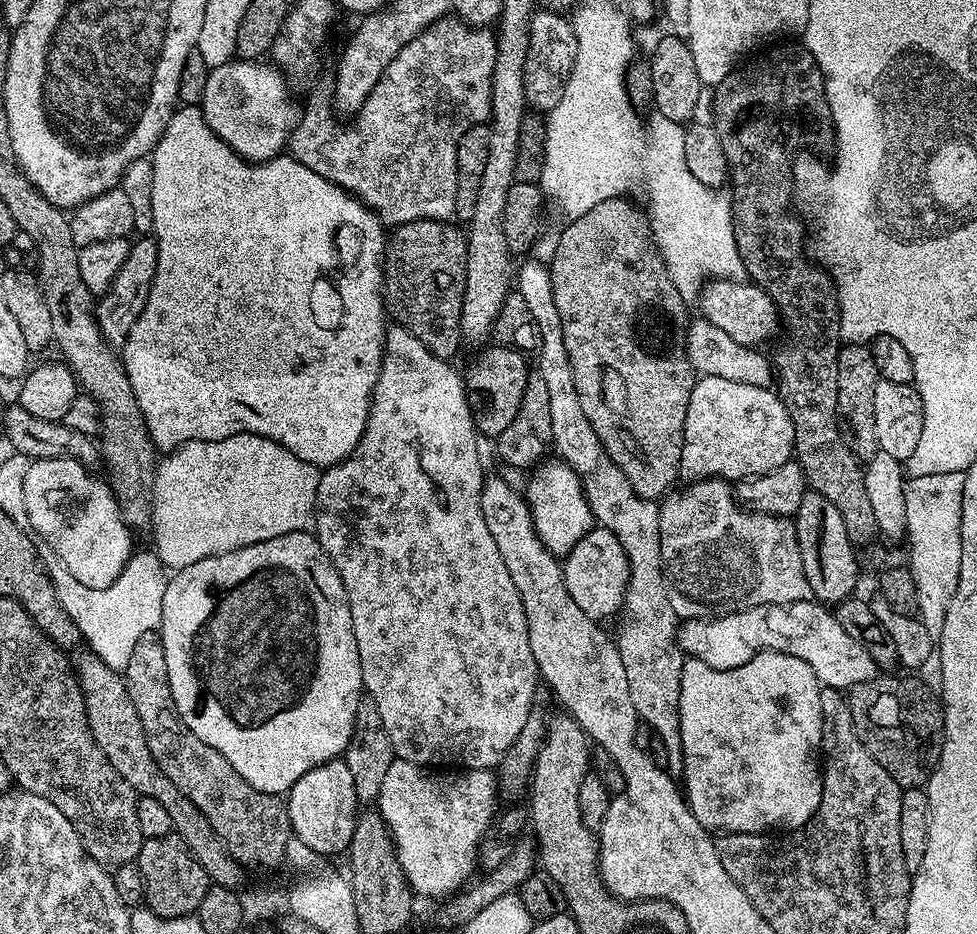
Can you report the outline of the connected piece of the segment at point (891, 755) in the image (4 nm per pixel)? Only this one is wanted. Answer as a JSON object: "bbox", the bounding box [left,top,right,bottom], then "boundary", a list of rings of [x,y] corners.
{"bbox":[847,674,944,789],"boundary":[[[880,674],[867,680],[865,684],[855,684],[847,693],[850,714],[854,722],[854,730],[870,750],[870,754],[884,769],[898,781],[901,789],[918,788],[927,785],[932,776],[932,769],[940,761],[940,751],[944,741],[944,710],[942,701],[929,685],[912,674],[892,676],[896,674]]]}

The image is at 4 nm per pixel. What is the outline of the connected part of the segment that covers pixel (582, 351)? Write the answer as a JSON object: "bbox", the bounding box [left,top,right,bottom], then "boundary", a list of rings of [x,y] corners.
{"bbox":[550,196,698,502],"boundary":[[[615,196],[606,202],[600,202],[598,206],[594,206],[594,210],[590,210],[586,215],[567,221],[568,225],[565,226],[564,233],[555,237],[556,249],[550,261],[552,293],[554,294],[554,306],[558,306],[558,318],[562,318],[562,338],[566,342],[566,354],[570,358],[570,370],[574,374],[574,386],[578,390],[578,402],[582,404],[582,414],[586,414],[586,418],[590,422],[590,426],[594,426],[594,434],[598,434],[606,454],[620,467],[622,474],[630,482],[630,486],[642,498],[656,502],[673,487],[671,484],[680,476],[686,406],[690,406],[690,394],[694,390],[698,376],[692,370],[692,363],[686,347],[690,323],[690,315],[688,316],[687,310],[684,309],[686,297],[678,294],[678,290],[666,270],[664,260],[652,237],[652,228],[648,225],[645,209],[643,207],[635,208],[628,200],[631,199]]]}

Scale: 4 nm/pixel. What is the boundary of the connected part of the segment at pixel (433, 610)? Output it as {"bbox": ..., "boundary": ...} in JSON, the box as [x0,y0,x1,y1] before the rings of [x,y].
{"bbox":[314,326,538,770],"boundary":[[[392,326],[387,329],[386,339],[384,341],[384,355],[380,365],[380,377],[372,391],[372,405],[368,411],[366,430],[362,434],[360,444],[356,447],[356,451],[348,459],[343,460],[341,464],[334,464],[332,467],[325,468],[321,471],[320,481],[318,482],[318,494],[316,495],[314,535],[319,540],[322,550],[326,550],[326,554],[334,562],[334,566],[342,578],[342,586],[346,586],[346,594],[350,602],[350,618],[354,622],[354,638],[358,642],[358,662],[362,666],[364,691],[367,699],[372,700],[374,706],[378,706],[378,714],[382,714],[382,726],[386,726],[386,734],[390,734],[390,746],[392,747],[393,757],[398,760],[405,760],[406,762],[414,762],[415,764],[425,766],[451,766],[456,770],[466,768],[486,768],[492,770],[499,765],[506,753],[514,746],[518,734],[522,734],[522,726],[526,726],[528,715],[534,711],[535,704],[532,703],[536,700],[538,673],[536,671],[536,663],[534,662],[534,650],[530,650],[530,634],[526,626],[526,610],[522,610],[522,598],[518,598],[518,590],[514,587],[514,581],[510,578],[510,570],[506,570],[506,562],[502,562],[502,554],[498,554],[498,545],[494,542],[494,537],[492,537],[490,530],[486,526],[486,518],[482,518],[480,495],[484,489],[486,470],[478,462],[477,443],[475,442],[475,436],[477,434],[476,423],[468,405],[466,384],[462,379],[461,373],[459,376],[451,368],[452,366],[449,361],[435,356],[421,340],[414,338],[414,334],[410,334],[406,329],[399,326]]]}

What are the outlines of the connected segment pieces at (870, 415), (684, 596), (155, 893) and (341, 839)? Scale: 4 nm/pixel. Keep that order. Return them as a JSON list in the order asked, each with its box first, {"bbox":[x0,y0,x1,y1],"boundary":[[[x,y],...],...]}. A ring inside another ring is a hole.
[{"bbox":[836,344,881,462],"boundary":[[[844,344],[838,354],[838,398],[836,399],[836,415],[840,417],[840,426],[844,434],[844,441],[850,446],[852,453],[856,455],[856,459],[866,462],[870,458],[874,458],[874,454],[880,451],[878,446],[878,430],[874,430],[874,386],[878,386],[881,380],[878,366],[874,366],[874,354],[868,344]]]},{"bbox":[658,478,813,621],"boundary":[[[719,478],[694,480],[685,483],[683,486],[685,488],[682,489],[681,492],[673,491],[671,494],[665,495],[658,504],[660,509],[658,526],[660,527],[664,581],[666,582],[666,590],[670,598],[670,606],[674,606],[674,614],[676,617],[681,621],[699,620],[704,617],[715,618],[717,616],[728,616],[731,612],[741,612],[747,608],[762,606],[763,604],[793,604],[794,602],[813,599],[810,582],[804,577],[800,543],[796,537],[796,526],[789,517],[767,516],[764,512],[754,512],[747,507],[741,506],[734,495],[733,485],[726,480]]]},{"bbox":[138,834,210,918],"boundary":[[[175,834],[144,841],[138,857],[144,879],[144,904],[162,918],[182,918],[199,913],[210,881],[206,870],[192,857],[186,842]]]},{"bbox":[286,758,358,858],"boundary":[[[343,758],[328,760],[314,766],[294,782],[286,794],[288,817],[292,834],[297,836],[321,858],[347,853],[350,838],[354,838],[354,826],[358,815],[358,801],[354,790],[354,774]]]}]

